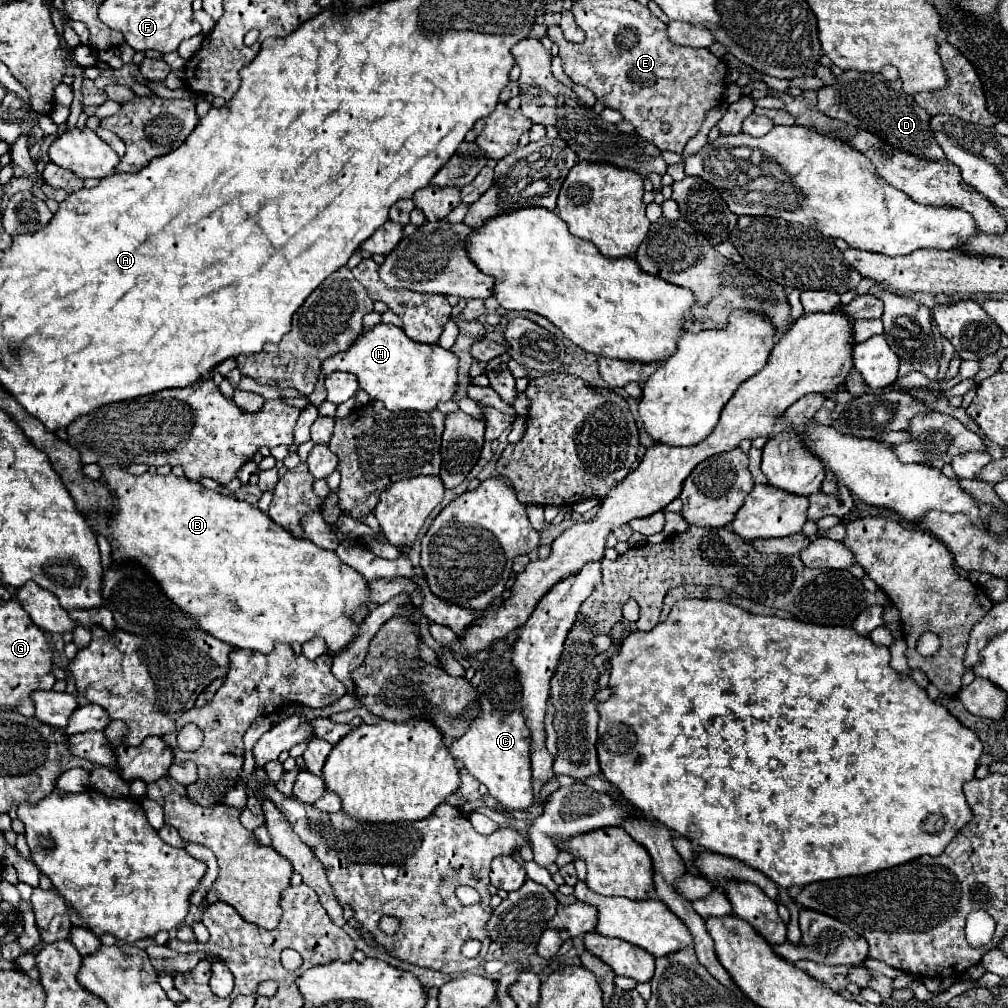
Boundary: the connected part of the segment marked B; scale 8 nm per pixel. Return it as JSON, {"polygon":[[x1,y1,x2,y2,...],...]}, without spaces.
{"polygon":[[104,468,104,482,110,484,110,488,114,488,114,494,118,496,118,502,116,502,118,512,116,512,116,516,114,516,114,520,110,524,104,524,104,520,86,516,92,530,96,534,104,534,110,540,114,560,138,560,138,564,142,564,154,576,154,580,158,580,158,584,166,592,166,596,176,606,180,606,182,612,194,616,198,620,200,628,206,630,208,634,212,634,214,638,218,638,218,640,222,640,222,642,226,642,226,644,230,644,234,648,246,648,246,650,254,650,254,652,262,652,262,654,274,650,274,644,280,644,280,642,288,644,288,646,292,646,292,644,302,646,312,638,322,638,332,656,342,652,346,646,350,646,350,642,354,642,358,638,360,624,354,622,350,612,354,612,354,608,368,608,368,606,372,608,368,580,362,574,358,574,354,568,346,566,344,562,338,562,336,552,318,548,308,538,298,540,296,536,292,536,292,532,286,532,286,528,278,526,270,516,266,516,262,510,248,504,246,500,238,500,238,498,232,498,232,496,218,494,214,490,204,488,198,482,190,482,188,478,178,478,174,474,160,476,160,474,150,474,150,472,146,472,142,476,134,476,134,474,128,474,124,468]]}

